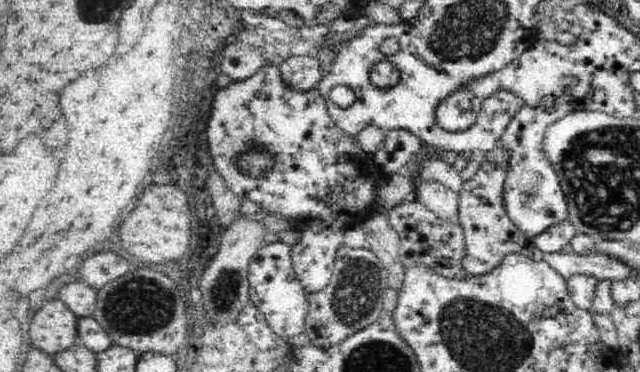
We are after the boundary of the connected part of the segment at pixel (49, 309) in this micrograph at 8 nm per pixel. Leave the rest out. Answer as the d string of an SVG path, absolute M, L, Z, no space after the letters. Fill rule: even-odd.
M52 299L31 317L32 321L26 329L28 337L24 337L25 345L54 355L76 343L78 317L63 301Z

